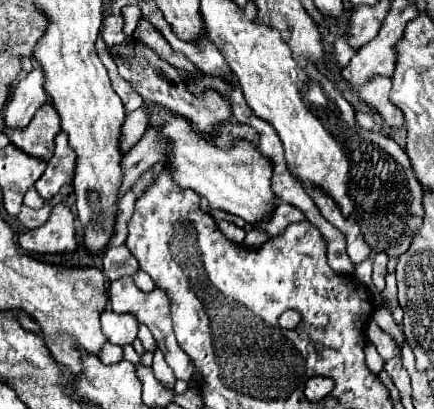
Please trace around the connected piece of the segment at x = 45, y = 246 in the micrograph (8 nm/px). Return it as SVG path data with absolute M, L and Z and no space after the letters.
M66 203L52 207L48 221L18 237L18 243L28 253L64 253L78 247L76 215Z

